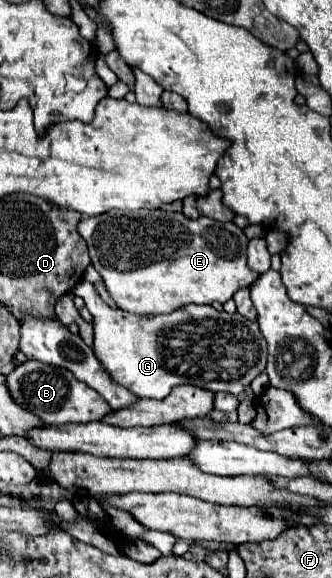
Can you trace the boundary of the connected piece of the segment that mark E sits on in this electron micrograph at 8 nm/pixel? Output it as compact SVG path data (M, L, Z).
M109 210L95 218L83 218L79 222L79 234L85 238L91 264L101 274L111 298L121 310L133 314L167 314L187 304L225 304L237 290L253 286L259 278L259 274L247 266L247 236L233 222L219 224L205 216L189 220L181 212L163 210L141 210L141 216L133 220L119 210Z

